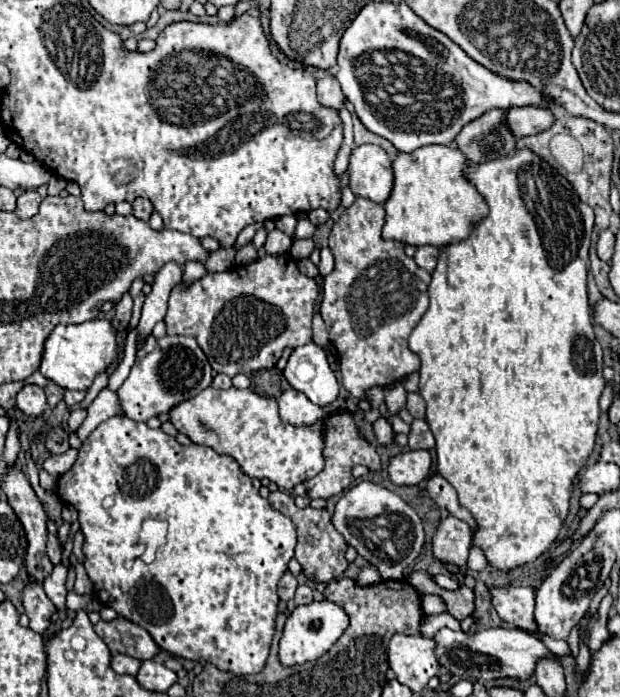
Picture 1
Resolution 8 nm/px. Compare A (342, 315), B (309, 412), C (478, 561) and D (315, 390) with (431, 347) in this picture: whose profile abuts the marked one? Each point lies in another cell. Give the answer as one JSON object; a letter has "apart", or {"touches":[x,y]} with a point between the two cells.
{"A":{"touches":[417,324]},"B":"apart","C":{"touches":[483,552]},"D":"apart"}

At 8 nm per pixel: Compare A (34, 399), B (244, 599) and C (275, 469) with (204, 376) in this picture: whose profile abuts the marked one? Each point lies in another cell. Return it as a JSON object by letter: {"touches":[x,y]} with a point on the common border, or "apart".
{"A":"apart","B":{"touches":[134,419]},"C":{"touches":[189,398]}}

